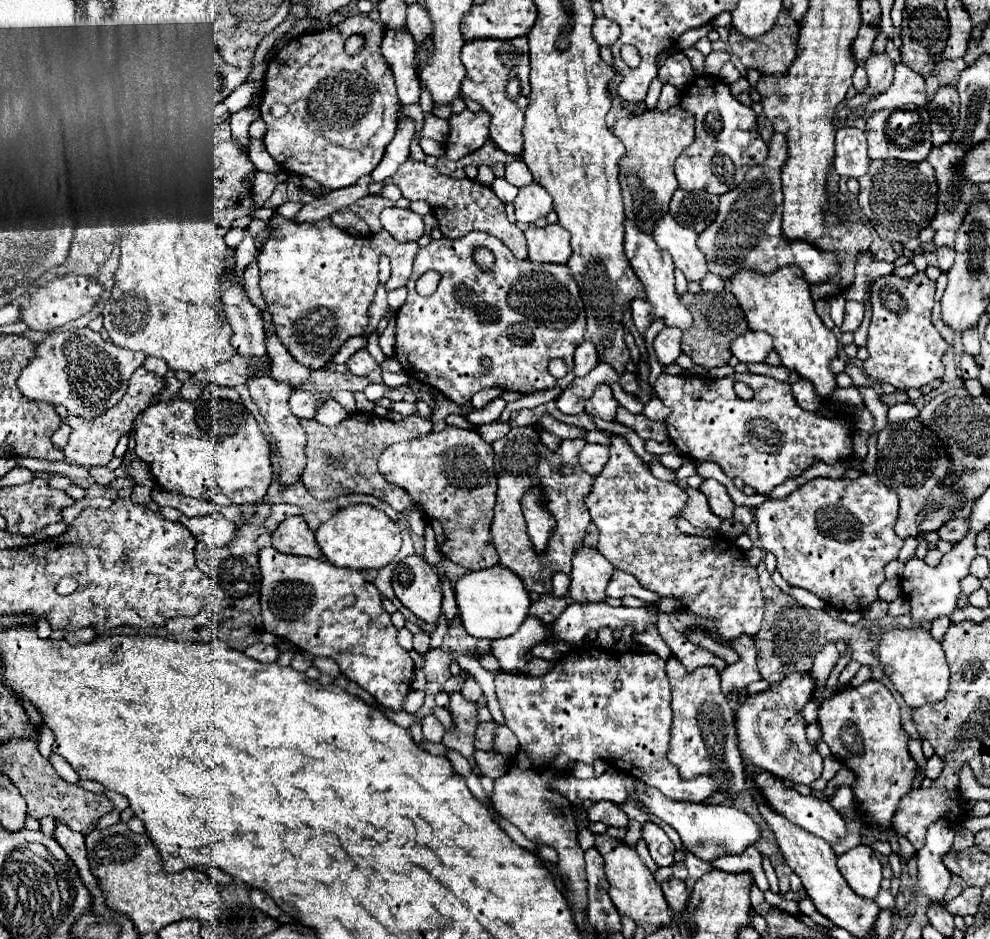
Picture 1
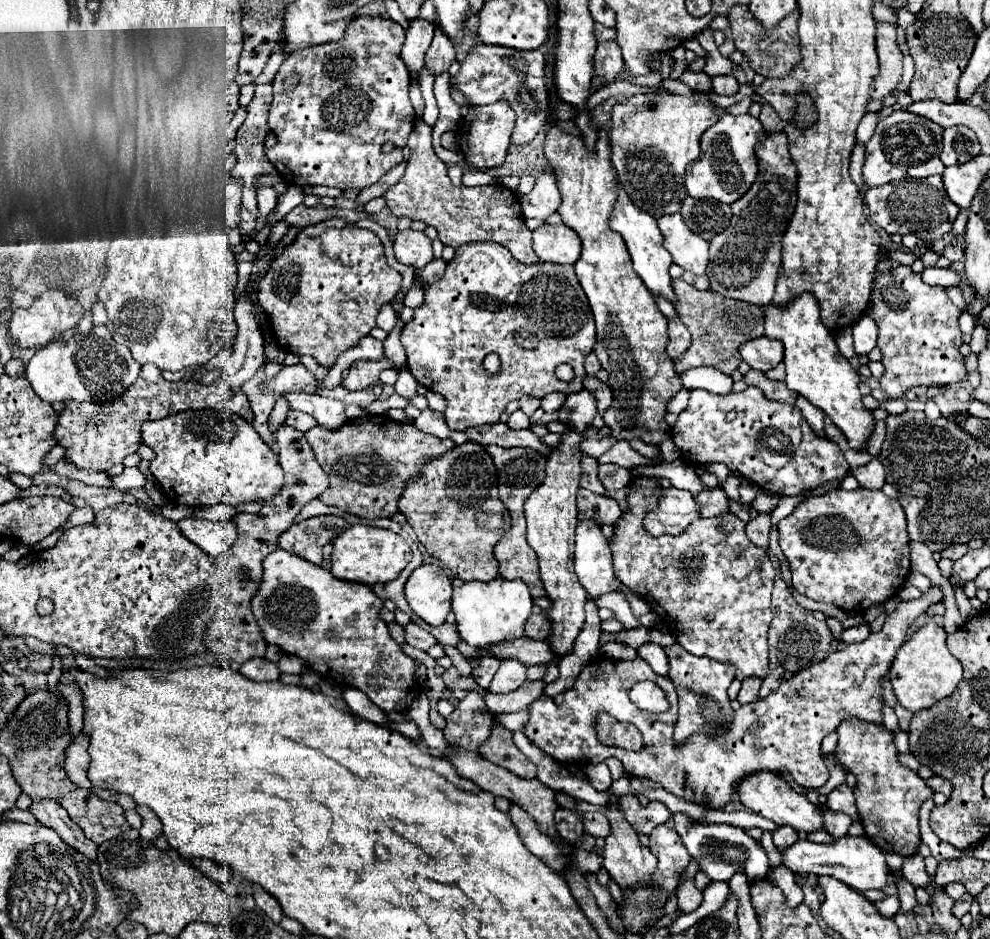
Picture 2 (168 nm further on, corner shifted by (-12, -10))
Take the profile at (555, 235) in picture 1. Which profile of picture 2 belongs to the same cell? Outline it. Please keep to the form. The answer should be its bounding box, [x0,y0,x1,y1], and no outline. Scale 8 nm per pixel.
[533,224,581,266]

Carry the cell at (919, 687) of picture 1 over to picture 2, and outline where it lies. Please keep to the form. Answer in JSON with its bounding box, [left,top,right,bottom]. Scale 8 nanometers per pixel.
[889,622,963,714]

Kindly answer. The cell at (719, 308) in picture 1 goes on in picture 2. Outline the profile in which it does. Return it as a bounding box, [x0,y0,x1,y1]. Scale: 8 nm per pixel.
[673,280,763,374]

